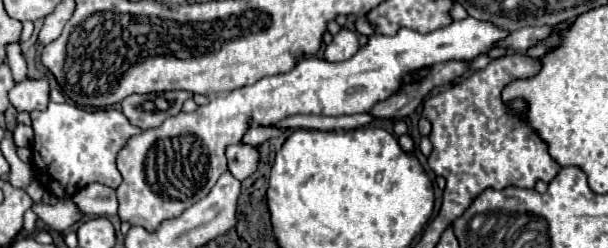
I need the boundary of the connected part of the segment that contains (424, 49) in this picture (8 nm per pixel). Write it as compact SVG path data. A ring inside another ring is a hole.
M471 16L429 34L419 34L409 28L401 28L395 36L373 34L369 36L367 46L345 62L325 62L307 56L287 74L263 76L251 86L211 98L209 104L199 106L191 114L179 112L177 116L167 118L161 126L147 128L135 138L129 138L123 150L119 150L117 170L121 172L123 182L115 190L119 202L117 214L121 222L155 232L161 222L177 218L183 210L209 194L217 178L227 170L225 148L241 142L251 126L277 124L295 114L351 116L369 112L377 102L399 90L399 80L405 72L447 60L473 60L479 54L489 52L493 44L507 34L509 32Z

